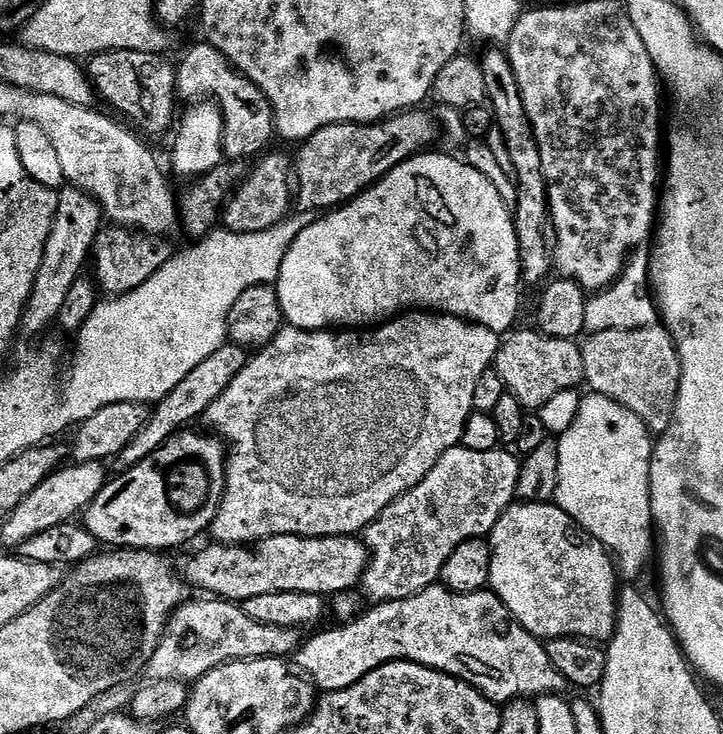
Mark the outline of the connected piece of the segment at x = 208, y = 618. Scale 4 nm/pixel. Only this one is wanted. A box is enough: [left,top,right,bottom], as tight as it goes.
[146,598,302,682]

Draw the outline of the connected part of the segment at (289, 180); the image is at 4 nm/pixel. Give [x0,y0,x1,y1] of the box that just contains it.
[222,152,294,234]

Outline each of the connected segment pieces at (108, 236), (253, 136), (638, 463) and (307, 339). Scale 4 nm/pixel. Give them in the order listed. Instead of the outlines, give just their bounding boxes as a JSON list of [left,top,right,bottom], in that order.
[[90,226,174,298],[176,42,273,162],[554,398,654,582],[206,310,500,546]]

